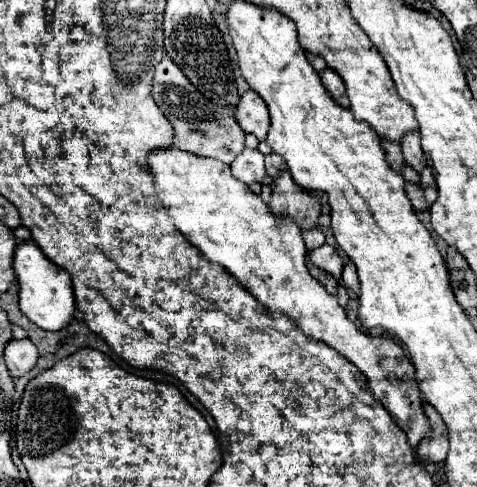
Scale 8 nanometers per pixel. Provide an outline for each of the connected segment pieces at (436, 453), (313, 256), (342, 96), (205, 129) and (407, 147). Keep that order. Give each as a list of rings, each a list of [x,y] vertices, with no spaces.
[[[422,400],[424,404],[424,414],[428,416],[428,420],[434,420],[432,422],[432,438],[430,440],[424,440],[418,450],[416,450],[416,456],[422,460],[422,458],[428,458],[432,462],[442,462],[446,458],[446,454],[449,451],[448,432],[446,424],[442,422],[440,414],[434,410],[434,406],[430,406],[426,400]]]
[[[330,244],[318,246],[316,250],[310,252],[310,260],[312,260],[318,268],[326,270],[326,272],[332,274],[336,280],[340,280],[340,274],[342,274],[344,264],[342,264],[342,258],[338,256],[338,252],[336,252],[334,246],[330,246]]]
[[[330,68],[322,70],[320,80],[322,80],[326,92],[332,96],[332,100],[336,100],[336,104],[340,104],[342,108],[350,108],[350,100],[346,96],[346,86],[344,86],[342,78],[334,70],[330,70]]]
[[[164,56],[156,68],[152,96],[176,130],[174,148],[196,156],[208,156],[224,164],[230,164],[244,150],[244,132],[234,118],[234,108],[222,108],[220,104],[204,98],[204,94],[188,82],[184,72],[168,56]]]
[[[408,132],[408,136],[404,136],[400,144],[402,144],[402,154],[406,164],[412,166],[416,172],[420,172],[426,166],[426,156],[420,146],[420,132]]]

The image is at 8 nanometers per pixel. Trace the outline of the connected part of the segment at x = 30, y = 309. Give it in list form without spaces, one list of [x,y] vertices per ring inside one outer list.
[[[24,242],[18,246],[16,258],[14,258],[14,270],[18,276],[20,310],[30,322],[40,326],[42,330],[58,332],[74,320],[76,304],[74,304],[74,290],[72,290],[68,272],[52,264],[52,260],[48,260],[34,242]]]

